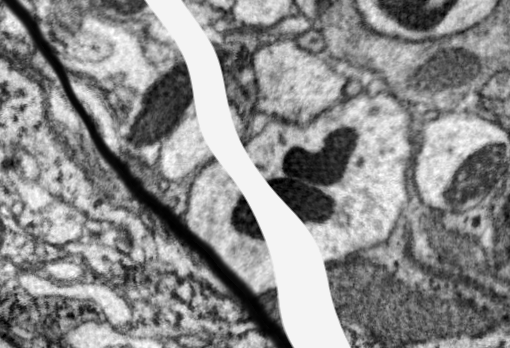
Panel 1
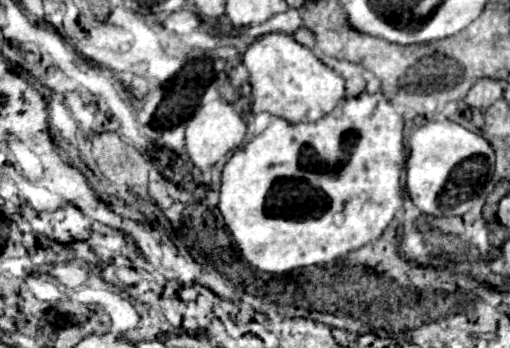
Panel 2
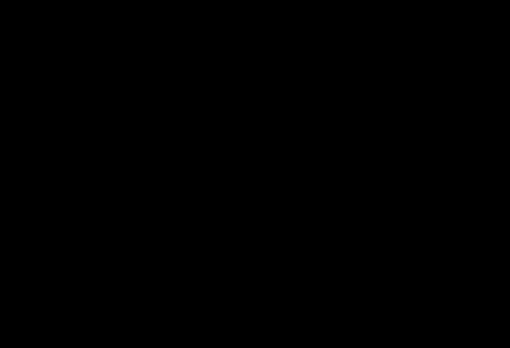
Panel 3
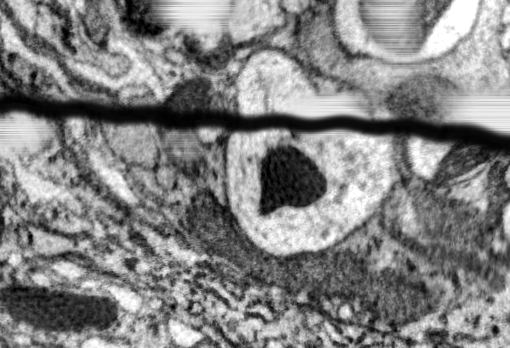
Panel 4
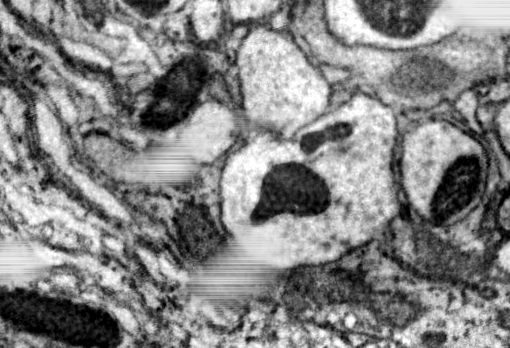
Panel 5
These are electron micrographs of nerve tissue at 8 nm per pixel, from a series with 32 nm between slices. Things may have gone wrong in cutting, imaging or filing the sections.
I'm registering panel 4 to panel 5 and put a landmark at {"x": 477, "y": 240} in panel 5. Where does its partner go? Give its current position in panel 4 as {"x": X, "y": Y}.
{"x": 480, "y": 198}

